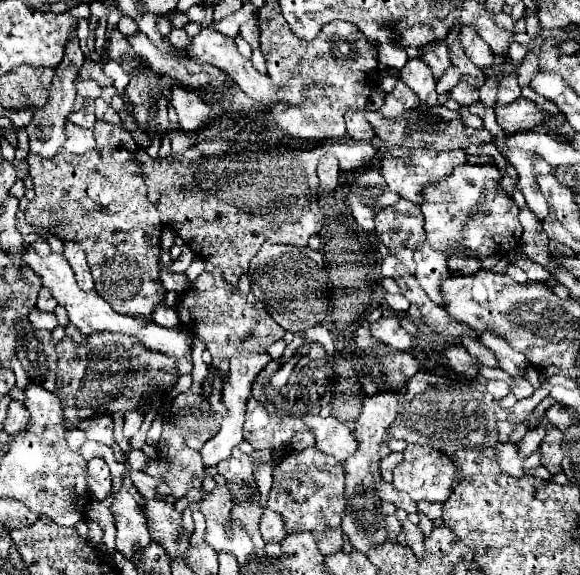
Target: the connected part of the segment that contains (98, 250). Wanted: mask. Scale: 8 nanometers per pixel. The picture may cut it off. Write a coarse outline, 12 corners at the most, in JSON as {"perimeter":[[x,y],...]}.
{"perimeter":[[132,134],[30,154],[26,220],[84,248],[94,288],[150,316],[160,220]]}

